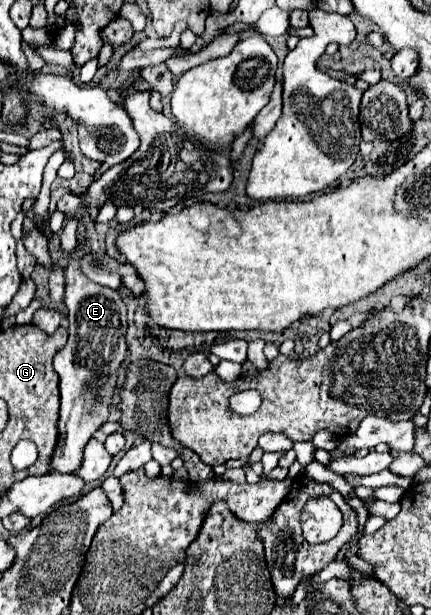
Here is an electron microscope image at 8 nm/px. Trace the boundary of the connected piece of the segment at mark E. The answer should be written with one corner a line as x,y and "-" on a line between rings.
75,248
65,270
65,306
69,318
69,340
53,356
53,368
59,374
61,410
57,432
59,440
51,456
51,472
73,474
83,462
83,448
87,440
107,422
111,410
113,390
117,386
117,372
127,356
127,308
117,290
103,288
91,282
79,268
87,248

